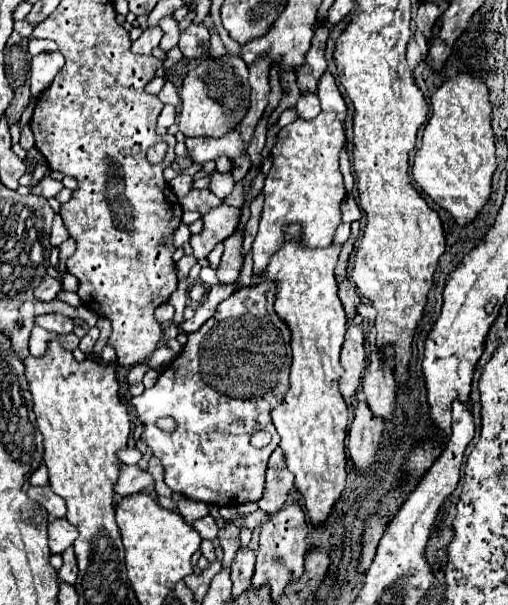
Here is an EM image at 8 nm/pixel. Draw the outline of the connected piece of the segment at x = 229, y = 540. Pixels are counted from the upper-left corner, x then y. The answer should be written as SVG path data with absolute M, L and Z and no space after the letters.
M231 522L231 524L227 524L227 526L223 526L221 528L221 532L219 532L219 540L221 540L221 548L223 548L223 552L225 552L225 556L223 556L223 566L225 568L229 568L229 566L233 566L233 558L235 558L235 554L237 554L237 548L239 548L239 528Z

